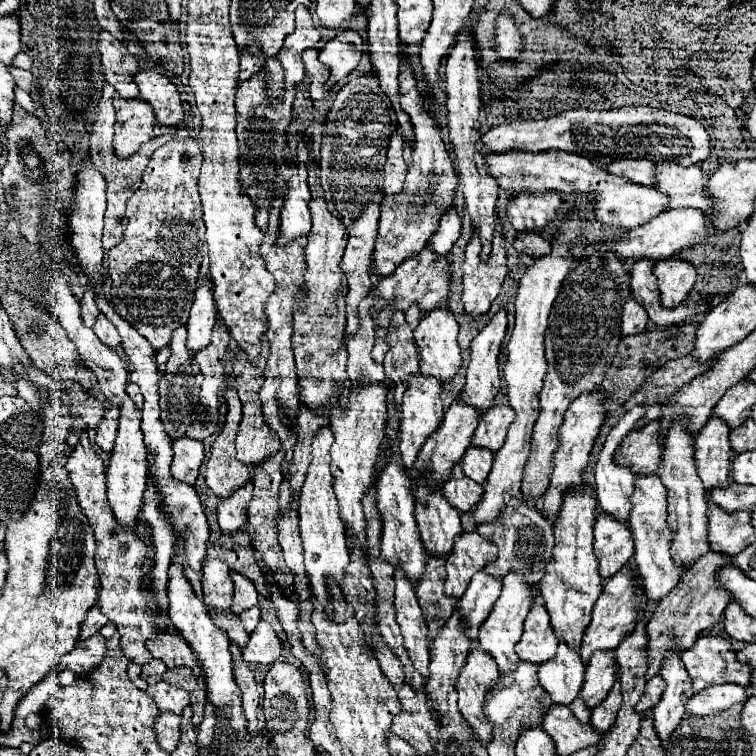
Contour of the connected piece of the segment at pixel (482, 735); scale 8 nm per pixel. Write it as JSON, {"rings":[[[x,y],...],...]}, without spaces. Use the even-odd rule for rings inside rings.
{"rings":[[[469,651],[467,663],[457,679],[457,691],[459,691],[459,711],[463,719],[475,729],[477,737],[483,743],[489,743],[493,739],[493,727],[483,715],[483,703],[487,691],[495,685],[499,679],[499,671],[495,667],[495,661],[485,651]]]}

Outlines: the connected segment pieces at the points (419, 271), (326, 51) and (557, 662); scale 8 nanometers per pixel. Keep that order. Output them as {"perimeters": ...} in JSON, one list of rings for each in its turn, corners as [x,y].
{"perimeters":[[[[423,249],[417,257],[413,255],[411,259],[403,261],[395,269],[393,275],[380,280],[378,283],[376,295],[379,298],[385,298],[389,302],[389,306],[385,307],[383,311],[375,313],[375,325],[377,327],[387,327],[391,317],[393,317],[391,312],[403,311],[403,313],[407,313],[407,309],[411,305],[417,305],[421,311],[431,311],[433,307],[437,307],[439,299],[445,297],[449,293],[449,287],[451,287],[451,275],[447,273],[447,267],[449,267],[447,259],[443,257],[443,259],[437,261],[437,255],[429,249]]],[[[341,31],[319,49],[319,61],[331,69],[329,85],[333,87],[339,79],[349,75],[361,61],[363,39],[357,31]]],[[[559,643],[557,657],[539,665],[539,683],[551,695],[555,705],[569,705],[579,697],[585,665],[577,651]]]]}

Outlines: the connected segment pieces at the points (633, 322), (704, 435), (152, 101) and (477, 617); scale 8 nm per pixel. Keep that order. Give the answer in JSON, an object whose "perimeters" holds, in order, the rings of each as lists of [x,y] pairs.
{"perimeters":[[[[627,301],[623,305],[623,315],[621,315],[621,335],[637,335],[641,331],[647,329],[647,313],[643,311],[643,307],[639,307],[639,303],[635,301]]],[[[711,417],[695,437],[695,465],[707,493],[729,485],[729,431],[719,417]]],[[[143,69],[135,73],[135,83],[139,87],[141,99],[147,101],[159,125],[177,125],[183,121],[183,105],[177,87],[157,69]]],[[[483,571],[475,573],[467,591],[459,599],[459,613],[463,617],[463,631],[471,641],[477,639],[481,623],[491,613],[497,597],[501,595],[501,579],[485,575]]]]}

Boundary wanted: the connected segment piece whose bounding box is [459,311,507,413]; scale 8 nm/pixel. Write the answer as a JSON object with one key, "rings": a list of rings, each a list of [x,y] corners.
{"rings":[[[499,311],[489,325],[471,341],[471,363],[467,367],[467,377],[465,377],[465,387],[461,391],[459,401],[465,405],[471,405],[475,409],[479,409],[479,413],[485,413],[493,407],[493,399],[501,389],[501,379],[499,379],[499,363],[497,363],[497,355],[501,349],[501,341],[505,337],[507,331],[507,313]]]}

